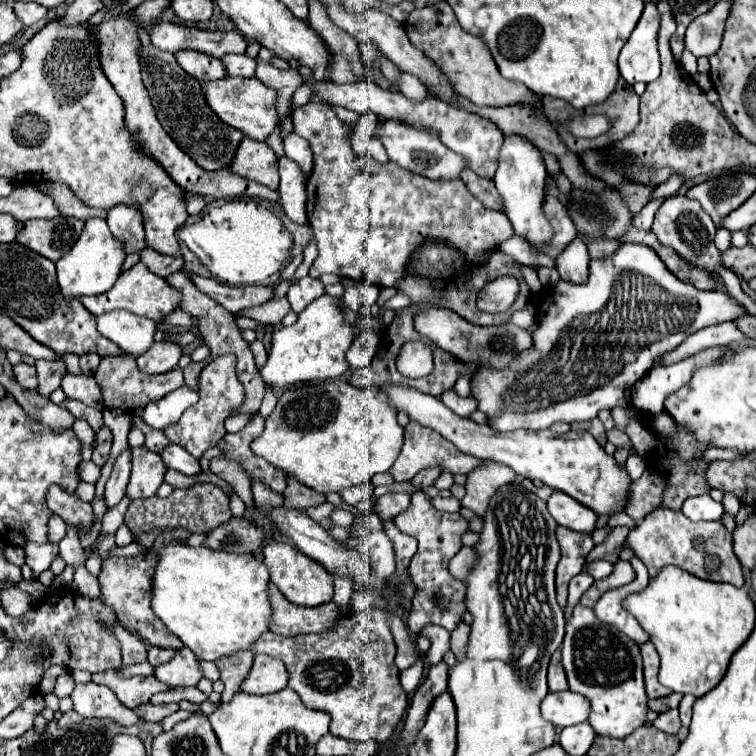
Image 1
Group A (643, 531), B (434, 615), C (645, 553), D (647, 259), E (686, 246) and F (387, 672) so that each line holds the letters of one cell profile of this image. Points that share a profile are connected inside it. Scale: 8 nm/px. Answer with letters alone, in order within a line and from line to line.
A C
B
D
E
F

